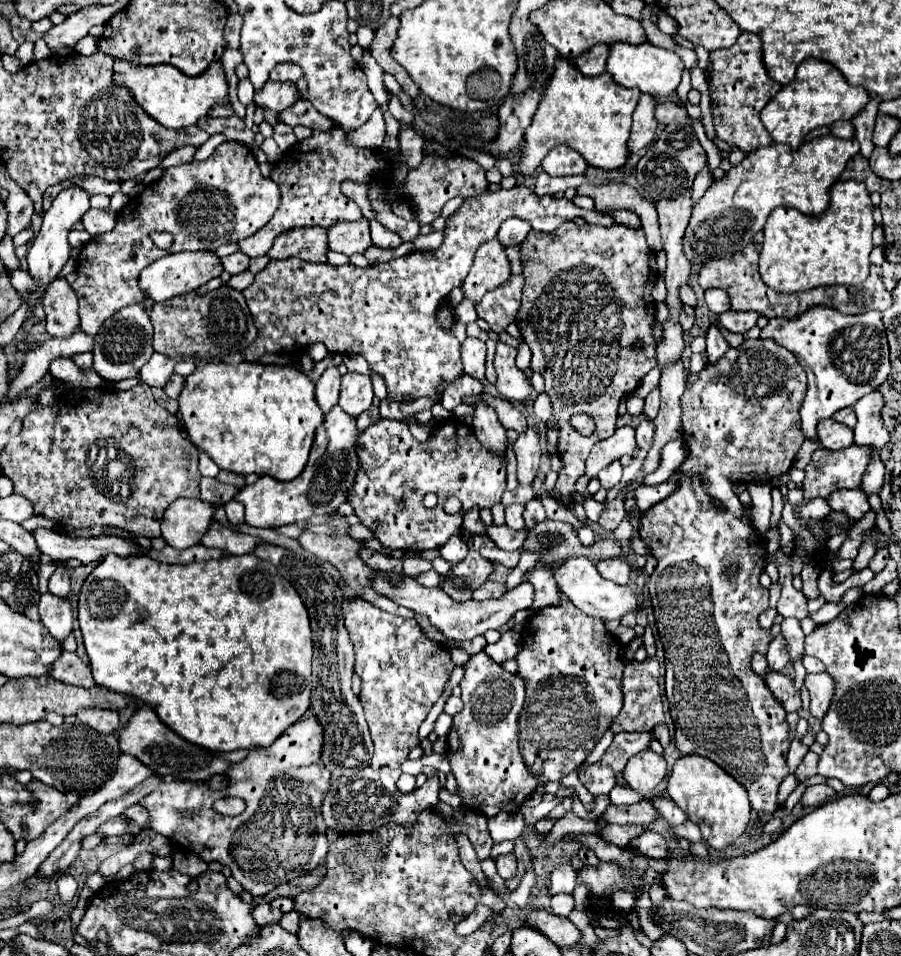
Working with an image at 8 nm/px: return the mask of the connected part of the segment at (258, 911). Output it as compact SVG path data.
M260 903L260 905L256 905L256 909L254 909L254 921L256 921L256 923L260 923L260 925L280 923L282 915L284 915L282 911L272 909L272 907L270 907L270 905L266 905L266 903Z

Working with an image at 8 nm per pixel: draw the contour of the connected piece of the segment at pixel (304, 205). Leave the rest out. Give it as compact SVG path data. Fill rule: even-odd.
M336 127L330 131L314 131L312 137L306 141L296 143L288 151L284 151L282 159L272 169L272 181L280 189L280 207L274 213L272 221L260 229L260 233L254 233L252 237L238 243L238 249L246 253L248 257L260 257L266 255L274 243L274 239L296 227L332 227L338 221L358 221L363 216L356 203L352 203L340 193L340 181L352 179L356 183L368 185L368 181L380 177L386 181L386 167L390 167L390 159L382 155L380 151L372 149L358 149L348 145L344 129ZM376 171L380 171L376 175Z

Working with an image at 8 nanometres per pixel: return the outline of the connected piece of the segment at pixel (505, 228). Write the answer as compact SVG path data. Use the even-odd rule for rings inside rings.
M512 217L512 219L508 219L508 221L504 221L504 223L500 225L496 239L500 241L502 247L518 245L518 243L524 241L524 237L526 237L526 233L528 233L530 229L532 229L530 225L524 225L524 221Z

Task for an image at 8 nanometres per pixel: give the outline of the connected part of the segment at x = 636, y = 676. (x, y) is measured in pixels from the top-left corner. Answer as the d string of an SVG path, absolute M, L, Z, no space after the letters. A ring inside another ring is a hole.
M648 657L646 661L628 661L624 675L622 675L622 695L624 705L622 711L612 721L612 731L652 731L654 725L664 721L664 709L662 709L662 697L660 697L660 671L658 671L658 659Z

